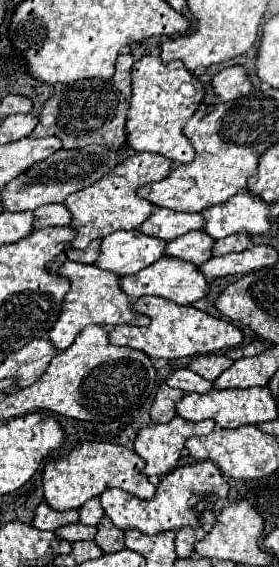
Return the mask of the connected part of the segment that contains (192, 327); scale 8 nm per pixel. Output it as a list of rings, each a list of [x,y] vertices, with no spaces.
[[[140,297],[134,301],[134,309],[148,315],[152,323],[148,327],[134,327],[134,325],[116,325],[110,331],[110,339],[114,345],[128,345],[132,349],[140,349],[150,357],[164,357],[164,359],[180,359],[198,353],[212,353],[224,347],[238,347],[244,341],[244,333],[232,325],[230,321],[218,319],[200,311],[196,307],[184,307],[174,301],[166,301],[164,297]]]

